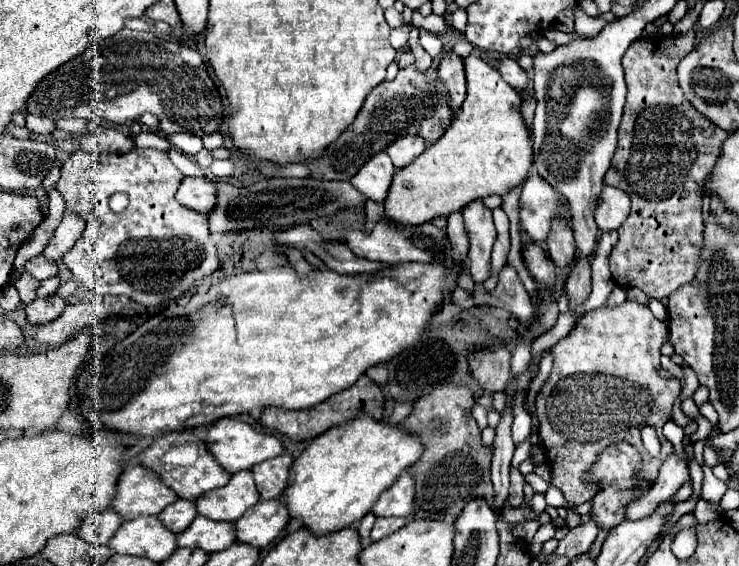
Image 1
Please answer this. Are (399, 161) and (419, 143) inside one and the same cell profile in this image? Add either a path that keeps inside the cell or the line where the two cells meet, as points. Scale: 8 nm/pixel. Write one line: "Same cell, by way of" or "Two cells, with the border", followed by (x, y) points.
Same cell, by way of (411, 149)

